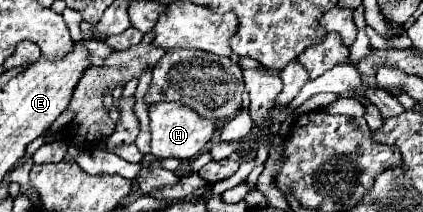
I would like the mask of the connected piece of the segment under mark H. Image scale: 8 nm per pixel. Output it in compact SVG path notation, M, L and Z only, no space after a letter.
M159 103L149 107L151 119L151 155L161 157L177 157L177 159L193 159L207 145L217 129L217 121L201 119L191 107L179 103Z

